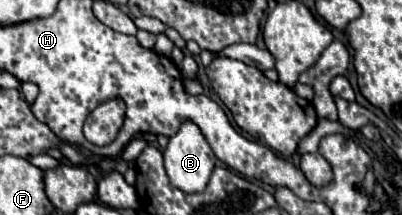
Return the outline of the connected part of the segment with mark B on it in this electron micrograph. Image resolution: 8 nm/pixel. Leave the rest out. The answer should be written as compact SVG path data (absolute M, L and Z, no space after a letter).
M185 119L181 123L179 131L173 137L169 137L169 145L163 151L163 159L165 159L165 171L167 171L169 179L171 179L171 183L177 189L185 191L185 193L199 193L199 191L203 191L207 187L207 181L209 181L211 171L213 171L215 161L217 161L217 157L213 155L209 143L205 141L201 129L189 119Z

